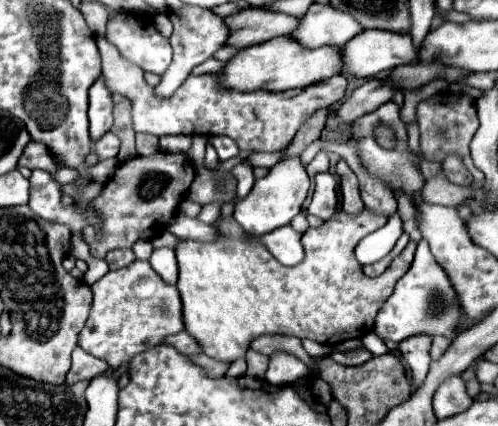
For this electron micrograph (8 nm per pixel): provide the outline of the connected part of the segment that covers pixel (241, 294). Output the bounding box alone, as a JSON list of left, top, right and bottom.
[176,212,416,362]

